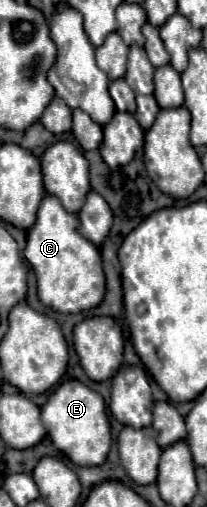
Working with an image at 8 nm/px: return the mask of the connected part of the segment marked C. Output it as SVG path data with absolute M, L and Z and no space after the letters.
M46 194L42 198L38 218L26 236L24 258L36 274L38 298L42 304L66 314L76 314L102 302L106 284L100 252L78 232L78 216L66 212L56 196Z

